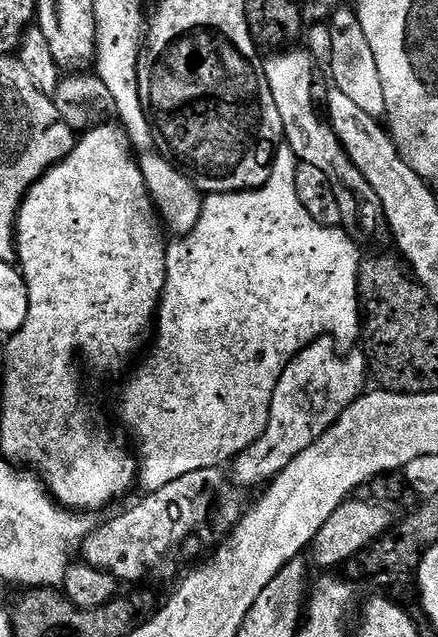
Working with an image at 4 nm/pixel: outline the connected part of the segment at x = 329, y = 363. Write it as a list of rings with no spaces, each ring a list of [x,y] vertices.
[[[328,337],[317,339],[311,345],[304,347],[285,366],[275,385],[267,429],[246,451],[242,451],[236,459],[232,460],[232,482],[234,484],[237,482],[241,487],[258,486],[257,488],[260,488],[272,481],[279,473],[283,473],[283,469],[287,469],[287,465],[291,465],[291,461],[295,461],[295,457],[299,457],[299,453],[303,453],[303,449],[315,445],[315,441],[319,441],[319,437],[323,437],[323,433],[327,433],[327,429],[331,429],[331,425],[335,425],[335,421],[339,421],[341,414],[362,395],[366,390],[365,375],[367,379],[367,360],[360,350],[353,349],[348,353],[342,353],[338,344]]]

